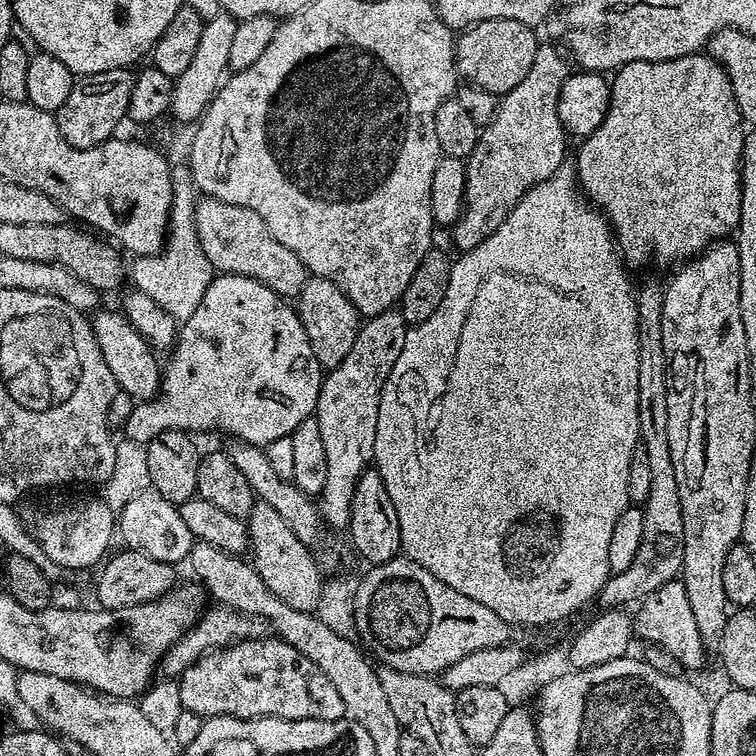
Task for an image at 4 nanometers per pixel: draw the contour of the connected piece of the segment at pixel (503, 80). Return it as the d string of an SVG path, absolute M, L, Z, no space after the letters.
M483 20L470 28L463 29L455 37L456 71L467 83L478 86L487 92L493 92L497 98L514 90L530 66L534 66L538 39L531 27L513 20Z

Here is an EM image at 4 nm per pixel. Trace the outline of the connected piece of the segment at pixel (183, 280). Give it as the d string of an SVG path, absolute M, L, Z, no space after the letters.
M187 163L173 165L171 182L171 222L164 249L158 255L135 257L131 261L133 264L130 264L130 280L133 280L133 287L137 291L154 298L154 302L162 306L176 321L183 322L198 308L210 282L215 279L216 271L200 247L196 224L198 189L193 182L192 169Z

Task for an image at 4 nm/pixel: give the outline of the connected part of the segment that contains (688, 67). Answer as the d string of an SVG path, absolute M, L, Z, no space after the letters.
M707 54L679 56L673 60L659 60L658 62L649 60L630 62L616 69L610 83L612 93L610 94L610 106L606 110L606 118L602 126L594 130L594 134L585 136L579 141L580 149L576 152L574 171L581 192L608 219L616 247L625 265L633 269L634 267L640 268L643 264L650 263L652 256L656 256L660 264L677 263L676 265L679 265L681 262L687 262L701 255L713 244L727 241L740 226L740 161L744 158L746 125L740 119L738 102L734 102L734 90L730 86L730 78L722 70L720 63Z

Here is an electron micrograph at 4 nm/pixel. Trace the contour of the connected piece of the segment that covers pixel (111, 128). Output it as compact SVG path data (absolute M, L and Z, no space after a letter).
M132 68L102 70L102 74L79 77L73 83L66 102L62 102L60 109L54 113L62 138L75 148L92 148L95 144L113 139L117 135L116 127L125 123L128 115L133 79Z

